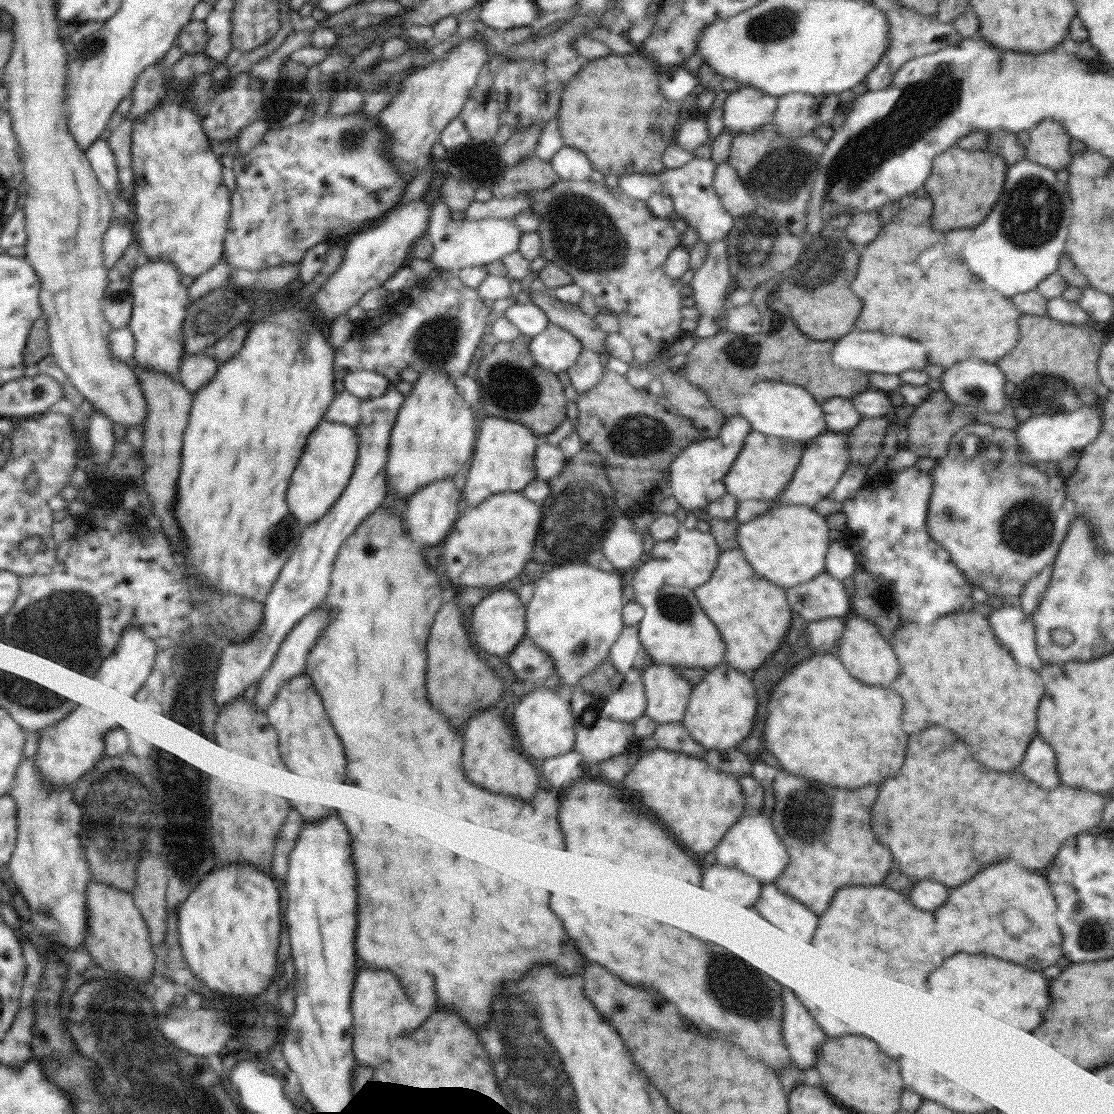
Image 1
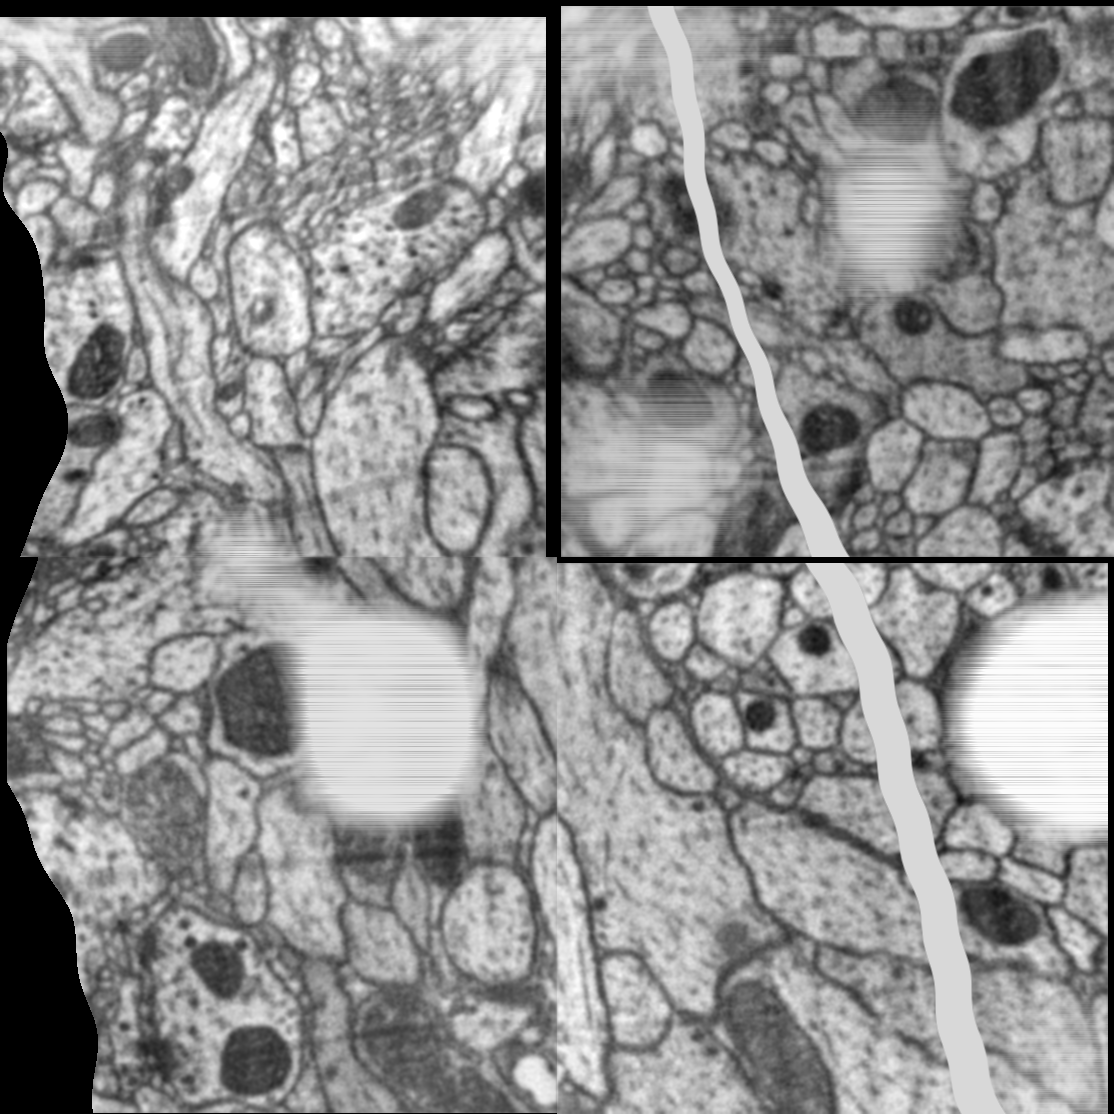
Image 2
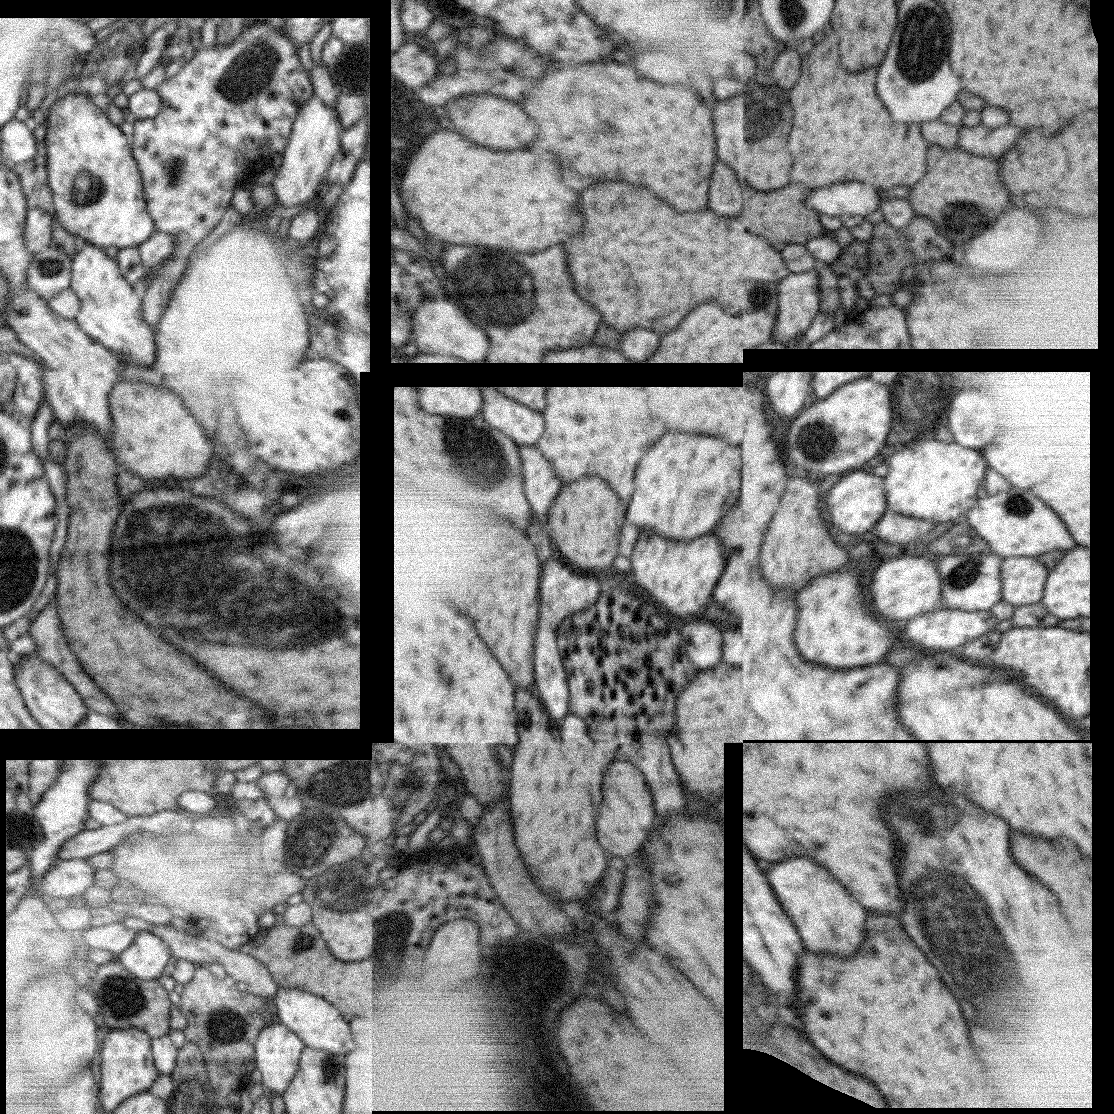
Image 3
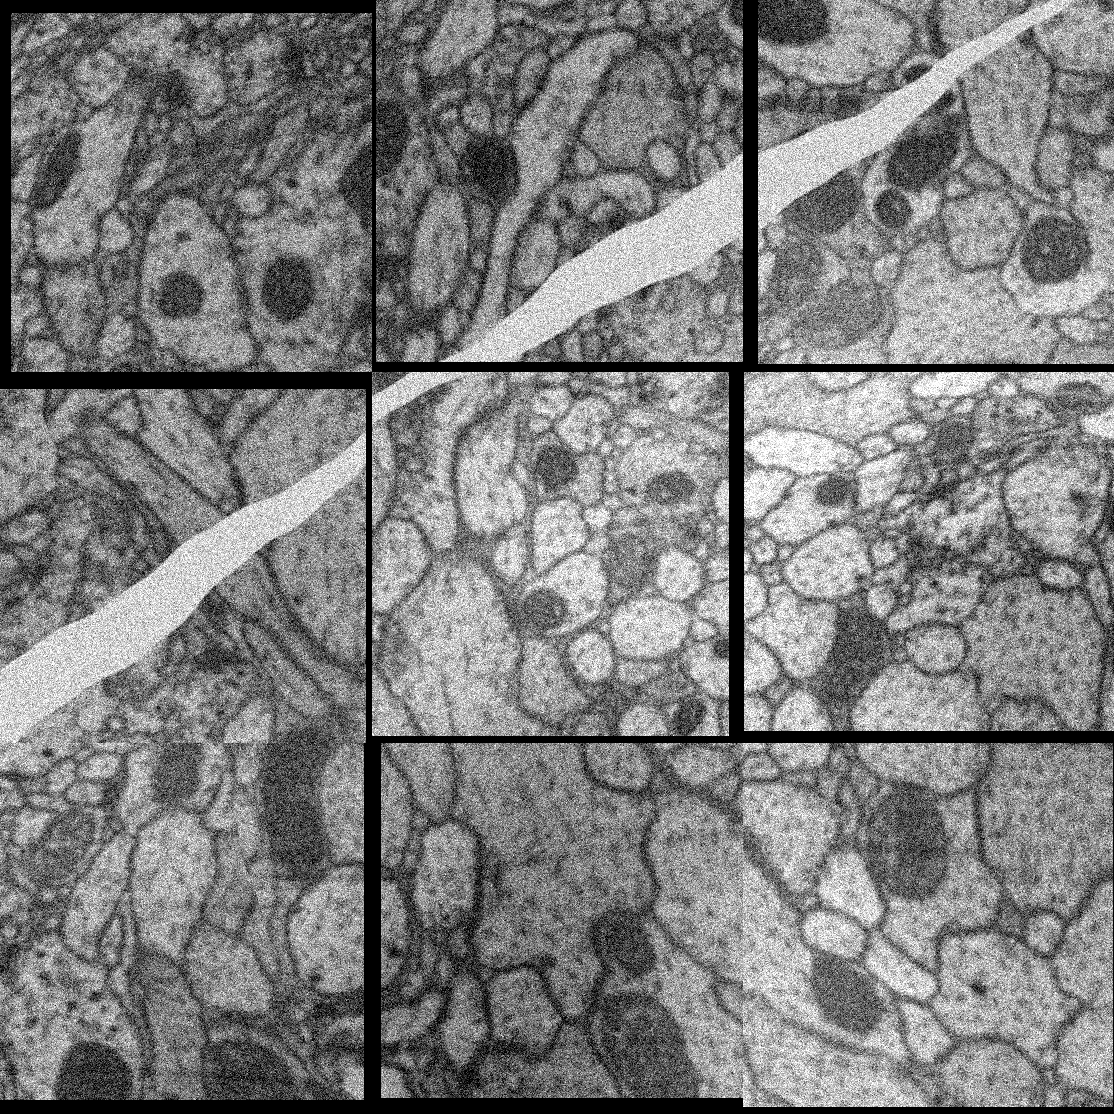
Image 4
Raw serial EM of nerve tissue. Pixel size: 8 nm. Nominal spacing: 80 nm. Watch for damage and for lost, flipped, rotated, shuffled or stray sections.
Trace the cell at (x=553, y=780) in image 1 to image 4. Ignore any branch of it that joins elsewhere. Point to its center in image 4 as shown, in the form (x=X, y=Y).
(x=699, y=766)

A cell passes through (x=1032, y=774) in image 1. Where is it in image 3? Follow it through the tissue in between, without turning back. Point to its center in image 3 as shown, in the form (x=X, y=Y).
(x=726, y=199)

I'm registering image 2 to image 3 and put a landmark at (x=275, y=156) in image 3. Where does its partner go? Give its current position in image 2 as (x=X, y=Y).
(x=444, y=270)

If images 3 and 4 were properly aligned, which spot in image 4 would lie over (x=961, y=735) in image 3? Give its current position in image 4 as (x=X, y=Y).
(x=695, y=885)

